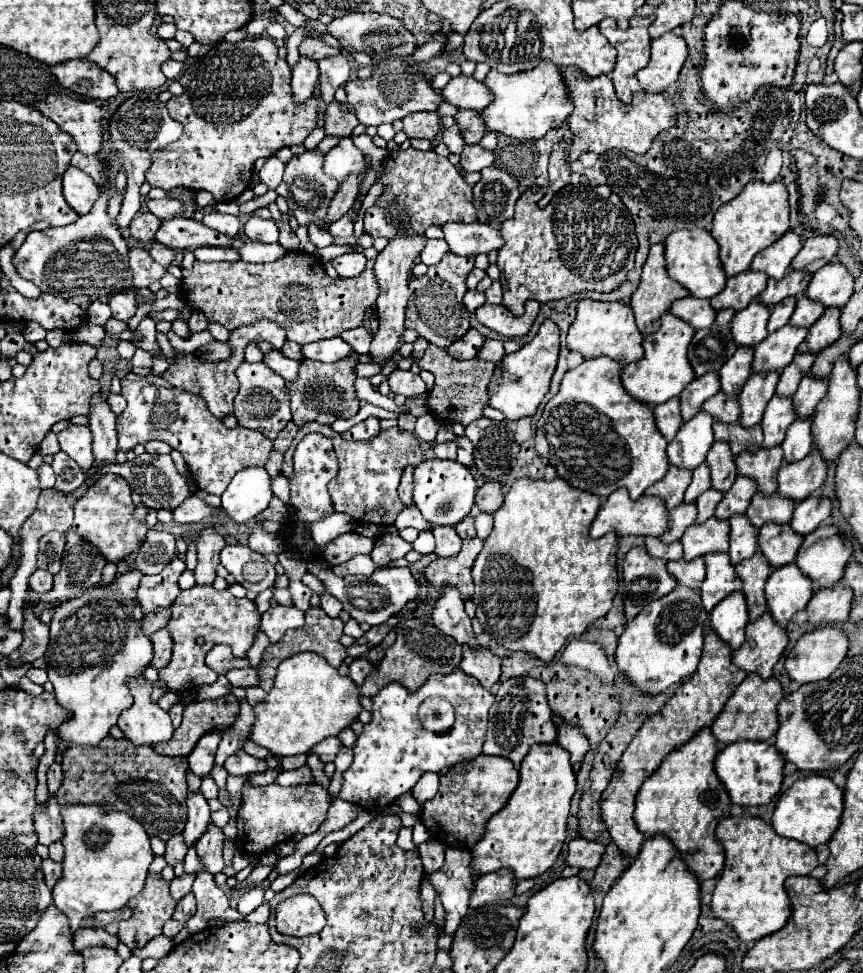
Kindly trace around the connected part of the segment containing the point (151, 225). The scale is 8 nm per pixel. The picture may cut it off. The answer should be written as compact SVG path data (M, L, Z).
M145 211L133 219L129 231L137 243L141 243L143 247L149 247L149 243L153 243L153 239L155 239L155 231L159 229L159 225L161 225L159 217Z

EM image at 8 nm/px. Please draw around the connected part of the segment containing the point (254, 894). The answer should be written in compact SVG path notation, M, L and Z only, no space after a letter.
M254 887L244 892L243 897L238 902L237 910L242 915L253 912L263 902L264 891L260 887Z

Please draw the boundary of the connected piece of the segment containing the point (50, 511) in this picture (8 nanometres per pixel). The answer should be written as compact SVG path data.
M47 489L39 495L39 503L37 509L33 511L33 515L29 515L29 519L23 523L19 537L21 537L21 563L15 571L15 575L9 581L9 589L11 589L11 601L9 601L9 609L7 609L7 617L9 617L9 627L15 631L21 631L23 627L23 599L27 597L27 589L29 589L29 577L33 575L33 571L37 569L37 549L39 549L39 539L41 535L49 533L49 531L59 531L59 533L67 533L67 529L71 529L73 523L73 503L69 497L65 497L61 491L57 489Z

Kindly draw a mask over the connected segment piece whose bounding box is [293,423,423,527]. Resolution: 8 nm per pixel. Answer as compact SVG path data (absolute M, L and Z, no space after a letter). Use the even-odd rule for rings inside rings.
M307 423L297 431L293 441L299 443L307 433L321 433L329 437L339 457L339 475L329 483L333 509L337 513L351 515L359 523L375 523L383 527L393 525L397 515L403 511L403 503L399 501L399 495L397 495L403 469L407 465L417 467L423 461L419 439L413 433L401 431L399 427L391 427L367 441L345 441L331 427L321 427L319 423Z

